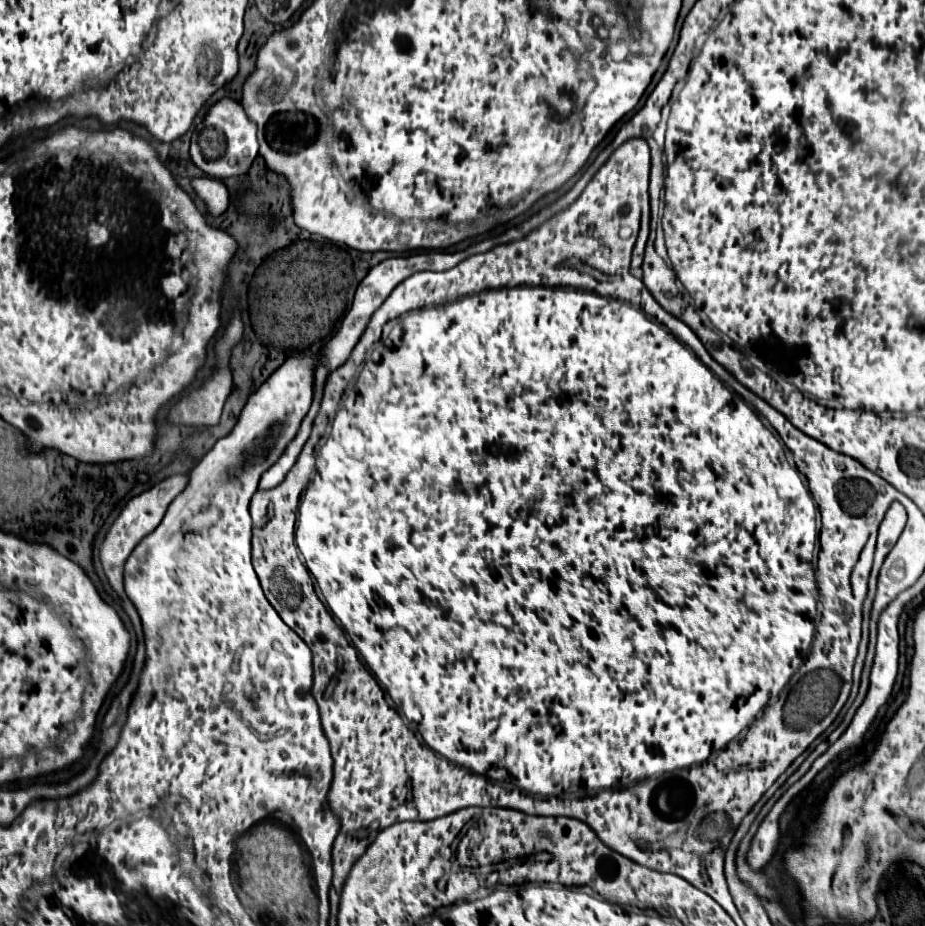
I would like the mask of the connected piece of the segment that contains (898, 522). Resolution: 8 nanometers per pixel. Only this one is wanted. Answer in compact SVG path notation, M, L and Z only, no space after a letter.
M891 503L889 511L885 513L885 519L879 525L879 537L877 537L877 549L875 549L875 563L871 569L871 577L869 577L869 593L867 599L863 603L863 639L859 645L859 659L857 661L865 661L867 655L867 643L869 643L869 613L871 613L871 605L875 599L875 591L877 591L877 575L879 569L883 565L883 559L887 557L887 553L893 549L893 545L897 543L903 527L907 523L907 511L901 503Z

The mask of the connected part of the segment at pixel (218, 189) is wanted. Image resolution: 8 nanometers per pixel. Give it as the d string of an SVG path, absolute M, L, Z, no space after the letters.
M213 177L196 178L191 181L191 187L197 197L205 203L207 213L211 217L219 217L221 213L225 213L229 205L229 193L221 180Z

